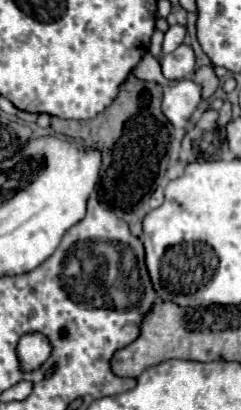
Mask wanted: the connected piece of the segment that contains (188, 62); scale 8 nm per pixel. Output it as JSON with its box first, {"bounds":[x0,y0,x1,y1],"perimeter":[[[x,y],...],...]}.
{"bounds":[162,45,196,81],"perimeter":[[[180,45],[172,53],[164,55],[162,61],[162,75],[170,81],[180,81],[184,77],[190,77],[196,71],[196,55],[190,45]]]}

